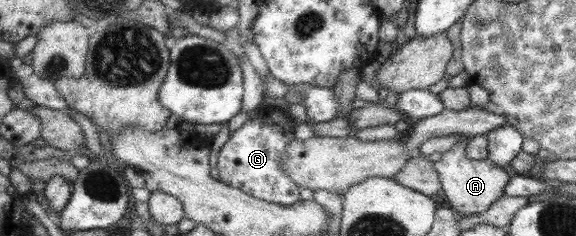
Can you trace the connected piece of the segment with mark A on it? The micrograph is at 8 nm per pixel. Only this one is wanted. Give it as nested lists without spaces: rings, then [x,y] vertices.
[[[456,135],[458,142],[445,152],[438,162],[432,162],[432,170],[438,175],[441,182],[441,192],[444,192],[445,200],[449,202],[450,208],[454,209],[459,216],[471,216],[487,211],[491,204],[502,198],[503,188],[511,178],[507,169],[501,169],[497,165],[490,164],[486,160],[468,160],[465,149],[470,136]]]

